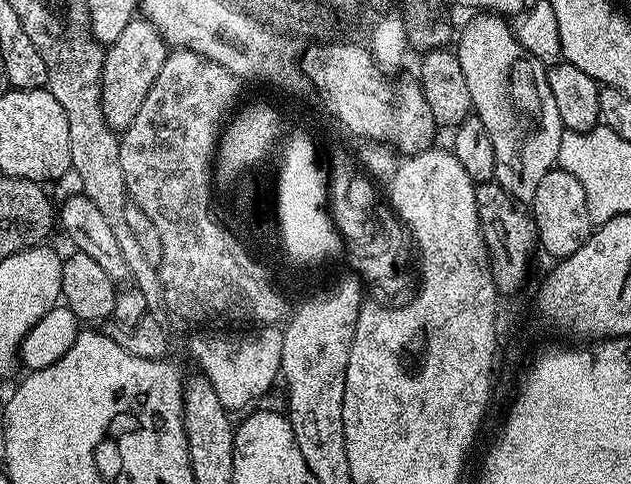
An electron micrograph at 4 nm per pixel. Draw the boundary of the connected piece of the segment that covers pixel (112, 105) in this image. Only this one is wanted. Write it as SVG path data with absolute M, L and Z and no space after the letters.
M135 19L115 41L109 42L107 49L102 59L102 114L110 129L121 131L136 119L144 99L148 99L148 91L152 91L152 83L156 83L156 75L160 75L160 67L166 62L168 46L149 21Z

